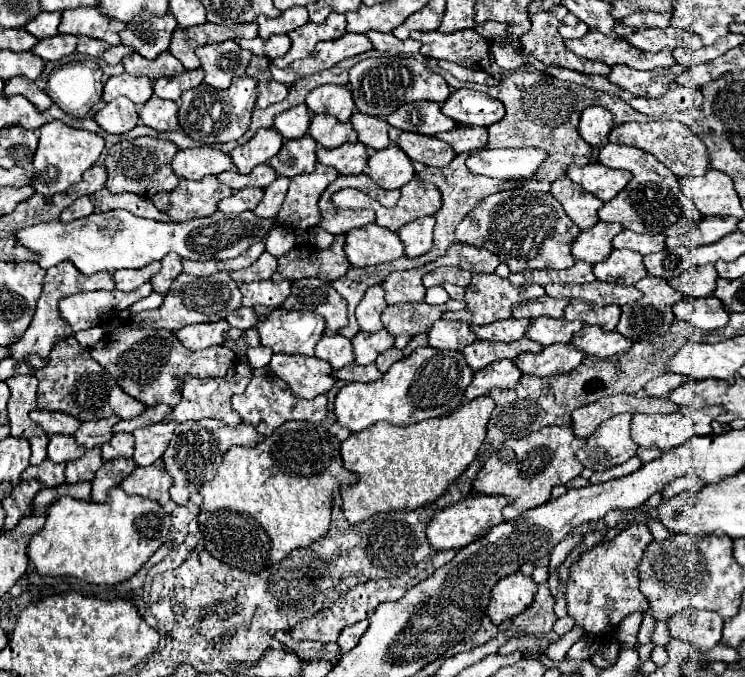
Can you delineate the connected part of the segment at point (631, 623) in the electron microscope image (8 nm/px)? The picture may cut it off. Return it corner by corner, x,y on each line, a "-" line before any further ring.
632,613
632,615
628,615
628,617
618,625
618,629
616,629
616,633
614,633
614,637
618,639
618,643
636,647
636,635
638,635
640,623
642,623
642,613

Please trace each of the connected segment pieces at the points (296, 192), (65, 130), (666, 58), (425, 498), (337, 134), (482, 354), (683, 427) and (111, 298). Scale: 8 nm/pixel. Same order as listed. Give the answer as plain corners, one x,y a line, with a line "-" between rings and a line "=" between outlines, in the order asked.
316,165
316,169
308,175
298,175
290,179
288,195
276,215
282,227
298,227
298,229
312,229
320,221
318,199
324,189
338,177
334,167
=
50,121
44,127
40,127
40,141
38,149
34,153
34,177
32,177
32,187
36,193
40,193
44,199
50,199
56,193
66,191
70,185
78,183
82,179
82,173
96,163
104,149
104,139
84,131
84,129
74,129
64,125
62,121
=
590,29
580,39
568,39
566,47
572,49
578,57
594,59
612,65
628,65
632,69
656,69
656,67
672,67
676,61
672,57
670,49
658,51
658,53
644,53
636,47
632,47
624,39
612,39
610,35
604,35
596,29
=
484,395
460,405
444,417
426,419
414,425
376,423
360,433
352,433
342,443
342,461
348,471
358,475
358,483
342,487
342,511
350,523
360,523
382,511
414,511
424,503
432,503
464,469
476,459
486,437
486,425
494,401
=
314,115
308,133
316,139
316,143
320,143
326,149
334,149
334,147
340,147
344,143
358,141
358,135
356,135
350,121
340,123
330,115
=
522,337
518,341
512,343
500,343
500,341
480,341
476,339
474,343
466,345
462,355
466,357
466,363
478,371
494,361
500,359
516,359
520,353
524,351
532,351
532,353
540,353
542,345
538,341
532,341
528,337
=
690,405
678,407
676,413
670,415
632,415
632,439
638,447
658,447
658,449
672,449
672,447
680,447
682,443
686,443
690,437
696,435
708,435
712,433
712,421
724,413
722,407
704,407
704,409
694,409
=
144,283
136,291
124,293
124,291
80,291
74,295
64,297
58,303
60,319
64,319
72,333
78,333
82,329
100,325
102,319
114,319
114,313
128,309
132,303
136,303
142,297
148,297
152,293
152,285

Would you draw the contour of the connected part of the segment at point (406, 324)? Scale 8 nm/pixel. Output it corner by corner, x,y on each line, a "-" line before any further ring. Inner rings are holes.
448,299
442,305
428,305
426,301
388,305
384,309
382,323
394,337
394,345
398,349
404,349
408,339
412,339
418,333
426,333
428,327
432,327
432,323
438,321
444,311
460,311
464,307
464,301
454,299

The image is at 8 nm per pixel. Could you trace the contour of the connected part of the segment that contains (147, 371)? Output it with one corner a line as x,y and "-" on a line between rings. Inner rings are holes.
132,325
116,327
106,333
92,349
90,355
116,379
116,383
130,397
142,401
144,405
170,405
180,401
182,377
222,377
234,365
236,355
224,345
214,345
202,351
188,351
176,339
172,331
166,329
138,329

